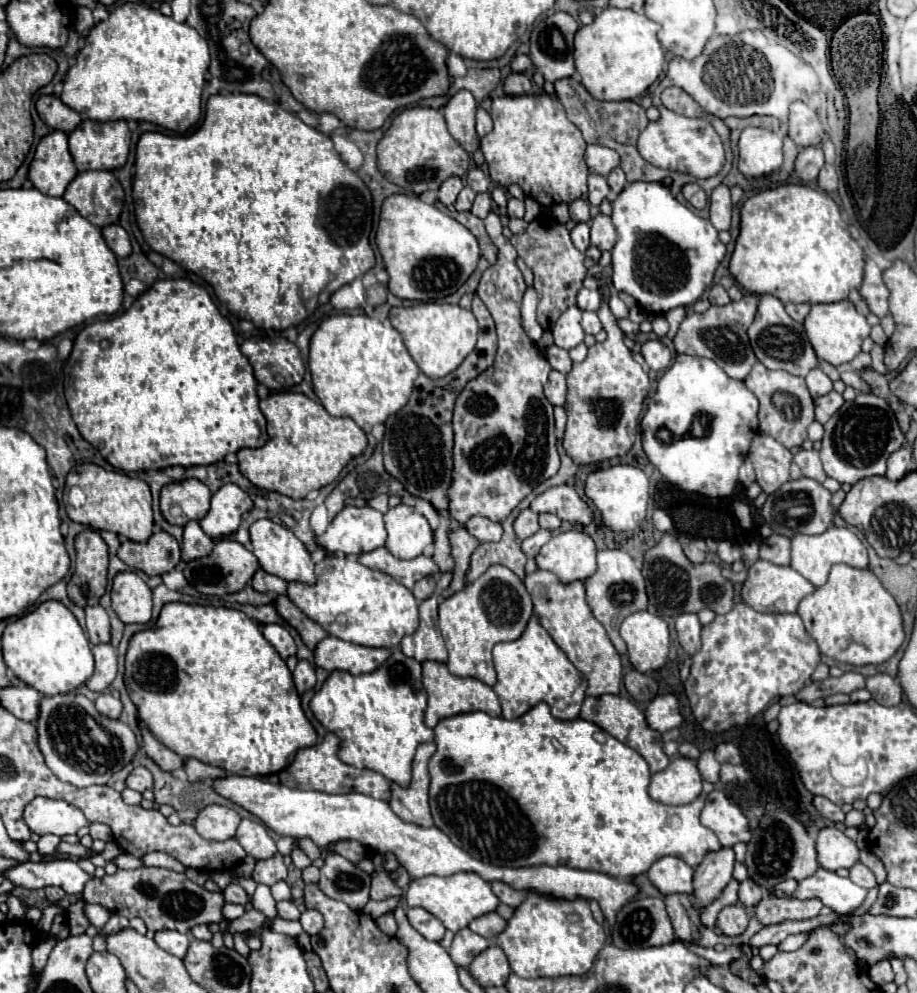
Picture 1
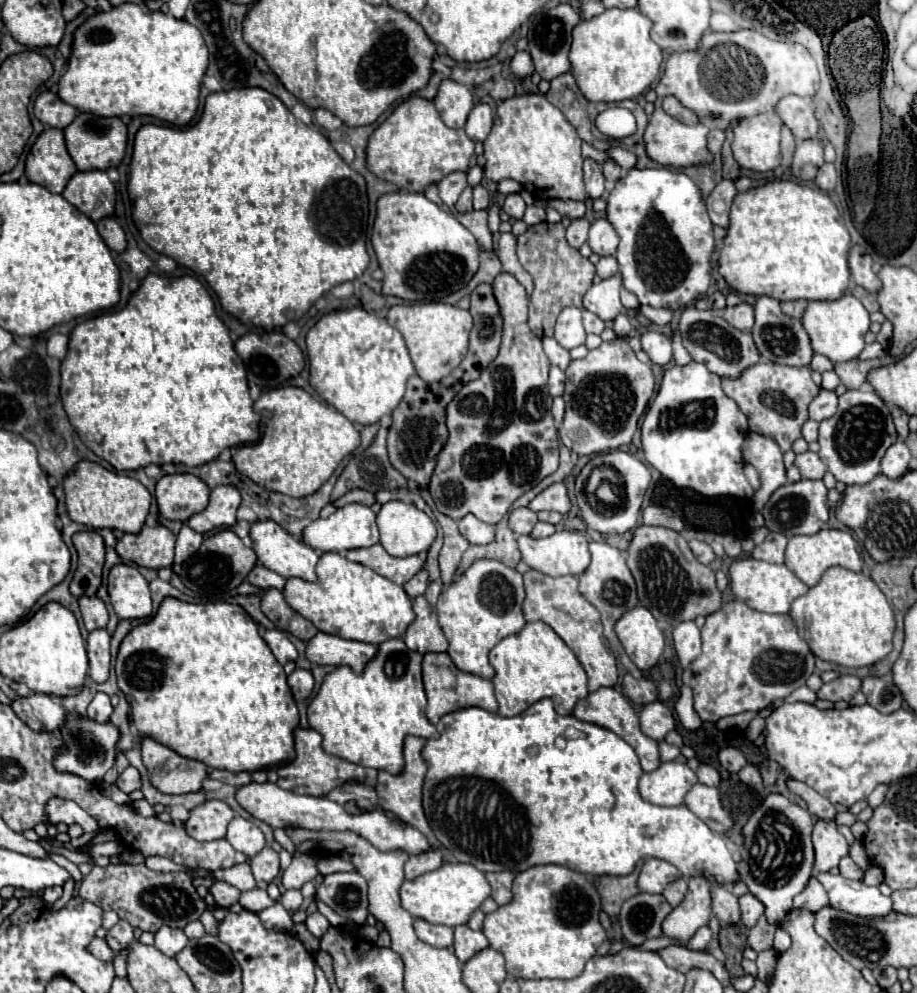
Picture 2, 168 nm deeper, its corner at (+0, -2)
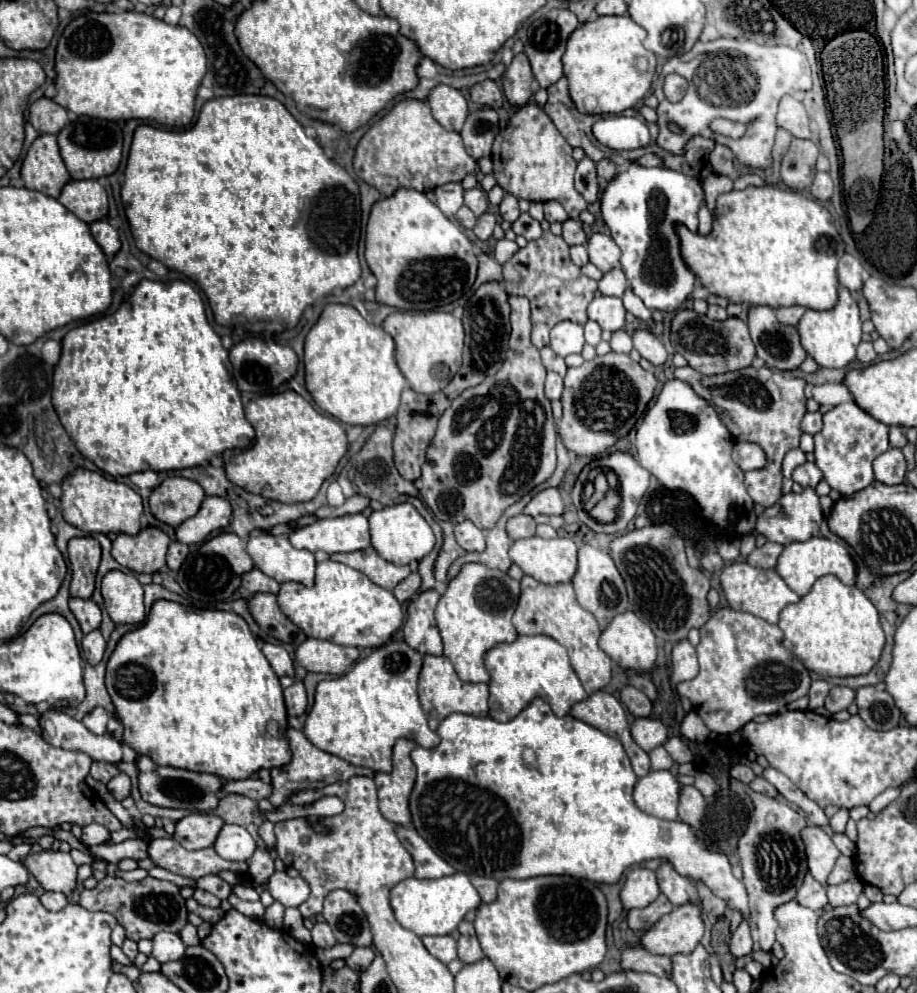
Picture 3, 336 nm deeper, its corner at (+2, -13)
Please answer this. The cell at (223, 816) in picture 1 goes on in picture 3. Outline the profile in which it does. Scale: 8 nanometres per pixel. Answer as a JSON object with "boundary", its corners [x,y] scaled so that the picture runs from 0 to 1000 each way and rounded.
{"boundary":[[[208,819],[191,829],[189,845],[193,845],[202,855],[224,855],[230,853],[245,829],[230,819]]]}

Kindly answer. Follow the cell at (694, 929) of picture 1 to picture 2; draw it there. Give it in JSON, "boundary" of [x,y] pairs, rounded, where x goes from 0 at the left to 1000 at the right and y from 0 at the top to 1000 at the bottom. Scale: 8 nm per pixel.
{"boundary":[[[736,886],[736,890],[730,890],[730,892],[723,896],[725,906],[727,906],[734,914],[738,914],[738,912],[745,908],[747,900],[749,900],[749,888],[747,888],[747,886]]]}

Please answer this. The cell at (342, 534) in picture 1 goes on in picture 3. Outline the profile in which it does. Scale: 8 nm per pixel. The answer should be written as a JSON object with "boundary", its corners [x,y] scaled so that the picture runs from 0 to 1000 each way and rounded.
{"boundary":[[[394,517],[372,519],[365,523],[346,523],[344,527],[322,533],[315,545],[324,553],[354,555],[354,557],[381,557],[405,549],[402,527]]]}

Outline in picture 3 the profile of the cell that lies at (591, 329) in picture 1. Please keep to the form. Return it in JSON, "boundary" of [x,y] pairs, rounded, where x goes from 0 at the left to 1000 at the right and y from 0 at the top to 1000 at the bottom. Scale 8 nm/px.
{"boundary":[[[649,323],[638,325],[638,343],[642,347],[651,347],[655,343],[655,329]]]}

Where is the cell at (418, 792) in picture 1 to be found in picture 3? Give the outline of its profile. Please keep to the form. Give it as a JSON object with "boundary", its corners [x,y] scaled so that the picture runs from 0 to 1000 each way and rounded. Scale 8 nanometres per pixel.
{"boundary":[[[433,744],[429,750],[429,776],[409,778],[407,787],[413,797],[413,815],[426,829],[446,833],[446,799],[453,789],[453,770],[446,758],[455,752],[448,744]]]}

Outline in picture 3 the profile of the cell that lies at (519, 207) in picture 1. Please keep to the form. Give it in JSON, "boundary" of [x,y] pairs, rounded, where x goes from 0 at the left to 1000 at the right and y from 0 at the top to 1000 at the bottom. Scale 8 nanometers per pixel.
{"boundary":[[[551,196],[549,198],[549,202],[546,202],[546,206],[544,206],[544,215],[546,215],[546,219],[551,221],[551,223],[564,223],[564,219],[566,219],[566,206],[564,206],[564,200],[559,198],[559,196]]]}

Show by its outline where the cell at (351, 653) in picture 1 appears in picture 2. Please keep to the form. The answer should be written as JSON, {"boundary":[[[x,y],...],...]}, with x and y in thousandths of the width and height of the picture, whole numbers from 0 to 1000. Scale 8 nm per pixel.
{"boundary":[[[348,636],[341,645],[335,647],[333,661],[341,669],[381,671],[387,679],[394,679],[398,671],[411,661],[411,651]]]}

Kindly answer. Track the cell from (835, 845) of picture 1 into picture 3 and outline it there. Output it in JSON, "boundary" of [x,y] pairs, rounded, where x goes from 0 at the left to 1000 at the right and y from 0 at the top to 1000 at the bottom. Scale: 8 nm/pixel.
{"boundary":[[[882,831],[874,837],[874,845],[878,849],[878,859],[880,859],[880,871],[882,871],[882,879],[900,891],[902,881],[906,879],[913,863],[917,861],[915,855],[911,853],[906,841],[891,833],[891,831]]]}

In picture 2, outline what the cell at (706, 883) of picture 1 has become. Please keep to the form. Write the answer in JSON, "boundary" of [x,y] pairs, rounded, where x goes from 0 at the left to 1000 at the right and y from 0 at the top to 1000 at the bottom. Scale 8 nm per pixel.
{"boundary":[[[756,882],[751,886],[749,906],[723,926],[723,941],[749,949],[760,935],[771,931],[775,924],[775,894],[778,888],[769,882]]]}

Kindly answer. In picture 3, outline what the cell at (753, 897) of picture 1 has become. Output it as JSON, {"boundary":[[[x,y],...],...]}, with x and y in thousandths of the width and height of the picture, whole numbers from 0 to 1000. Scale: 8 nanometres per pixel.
{"boundary":[[[808,927],[808,932],[804,934],[804,938],[799,940],[797,944],[797,950],[795,950],[795,956],[797,956],[797,962],[802,966],[806,964],[812,964],[821,958],[821,946],[819,946],[819,934],[815,927]]]}

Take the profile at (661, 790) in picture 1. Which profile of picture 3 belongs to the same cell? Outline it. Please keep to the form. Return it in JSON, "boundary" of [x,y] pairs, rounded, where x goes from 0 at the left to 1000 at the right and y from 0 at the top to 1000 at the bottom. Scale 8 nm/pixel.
{"boundary":[[[710,776],[695,784],[690,797],[692,811],[719,825],[738,825],[740,787],[730,776]]]}

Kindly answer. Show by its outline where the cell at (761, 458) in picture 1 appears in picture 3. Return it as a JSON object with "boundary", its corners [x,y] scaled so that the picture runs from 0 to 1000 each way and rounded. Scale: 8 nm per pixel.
{"boundary":[[[804,444],[799,448],[799,464],[808,472],[830,472],[834,468],[834,456],[823,446]]]}

